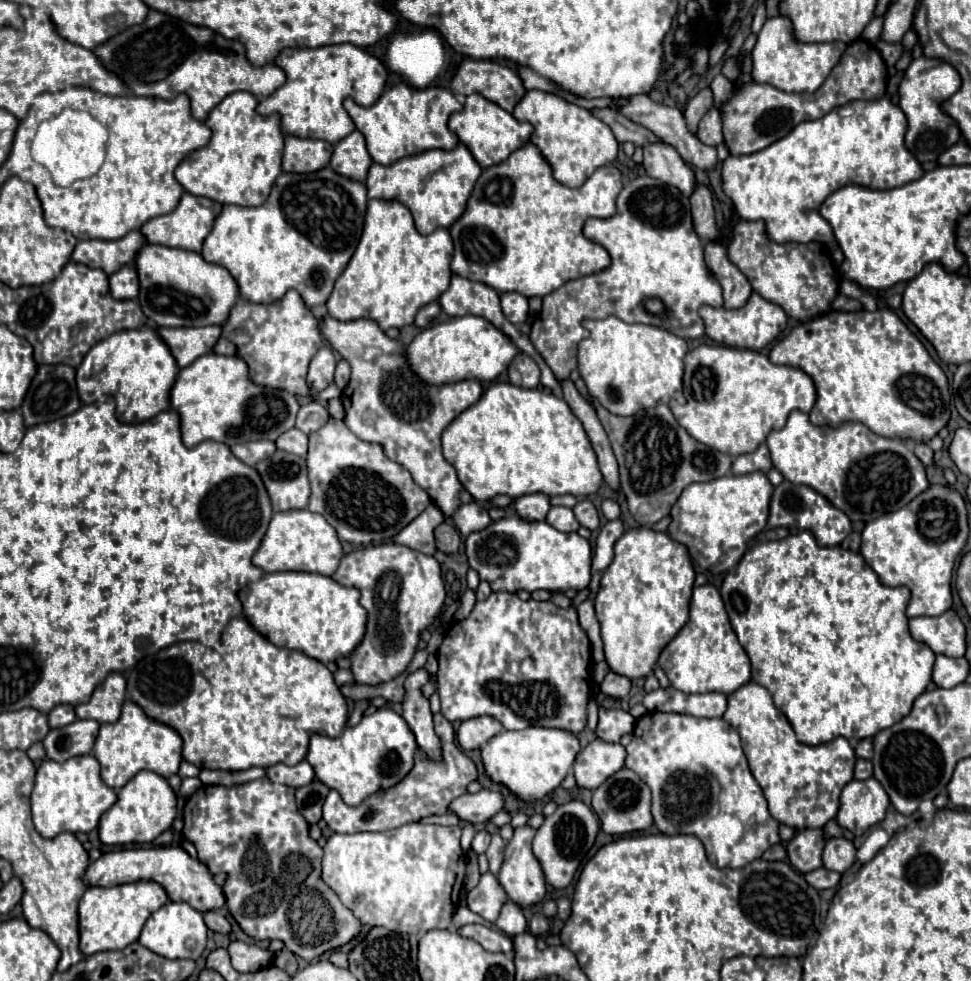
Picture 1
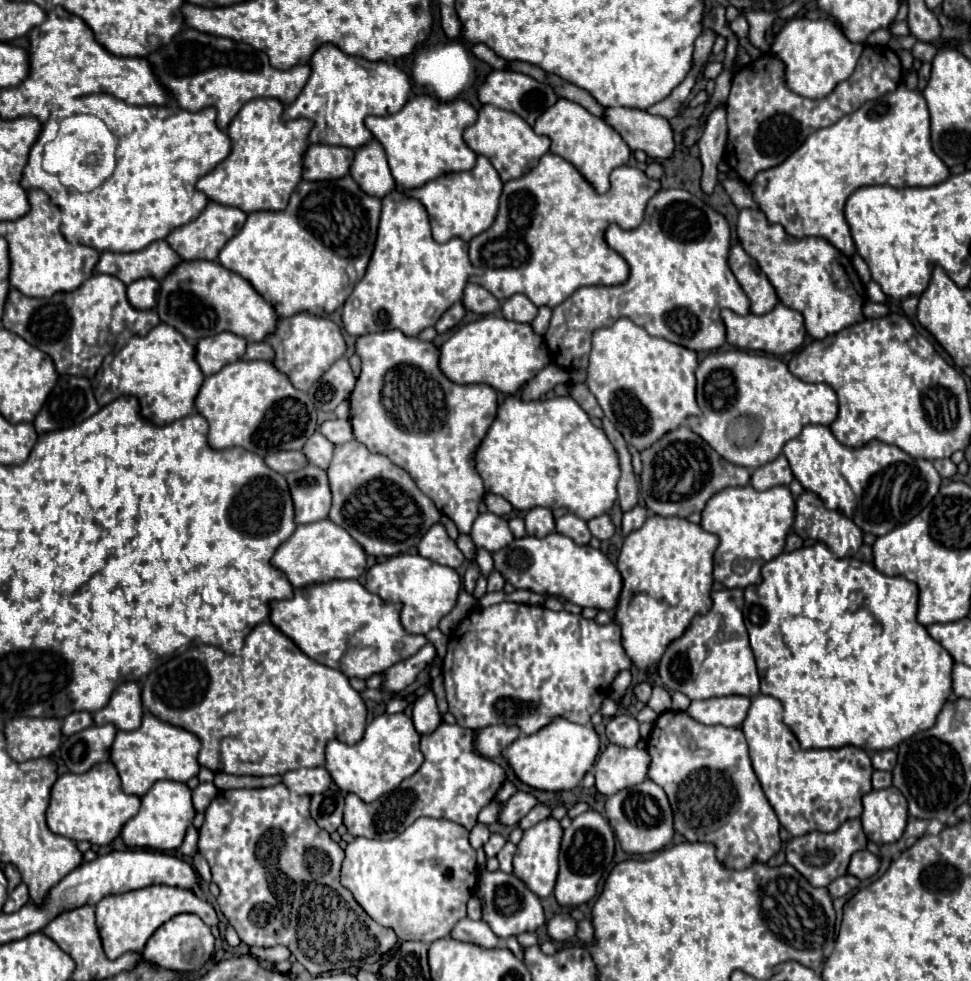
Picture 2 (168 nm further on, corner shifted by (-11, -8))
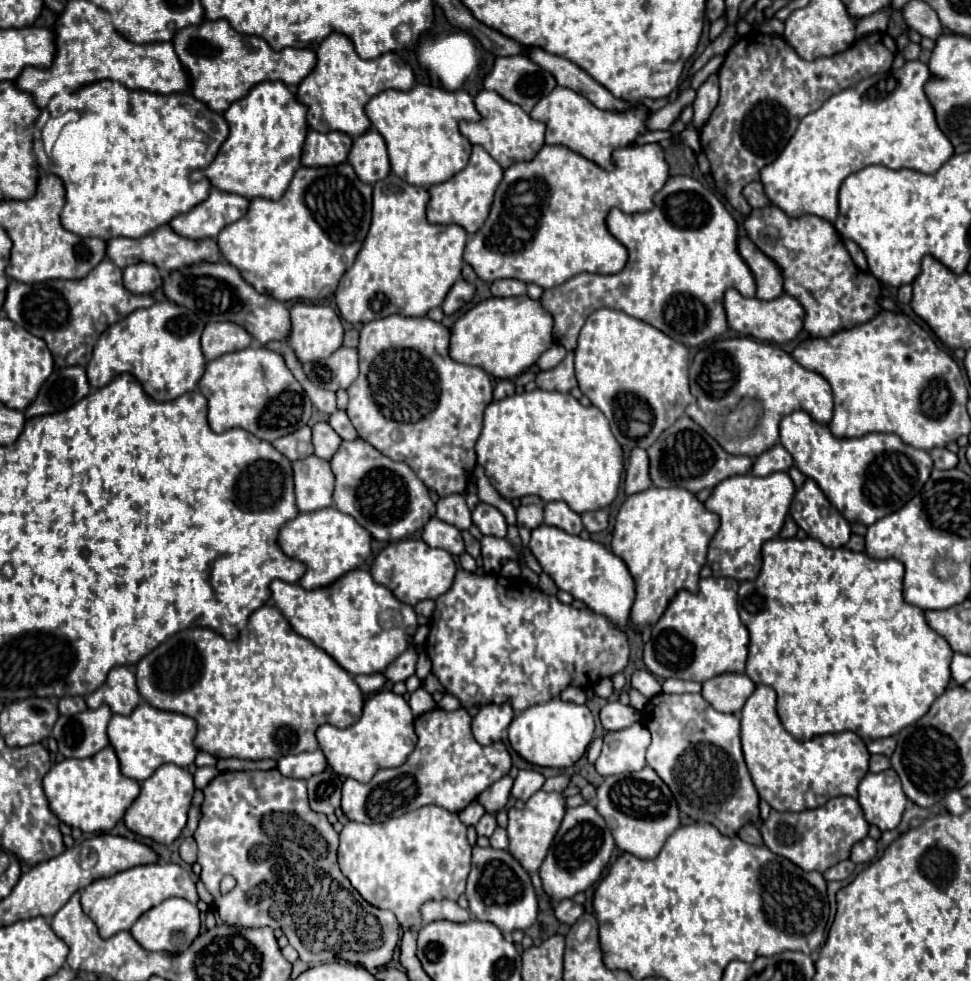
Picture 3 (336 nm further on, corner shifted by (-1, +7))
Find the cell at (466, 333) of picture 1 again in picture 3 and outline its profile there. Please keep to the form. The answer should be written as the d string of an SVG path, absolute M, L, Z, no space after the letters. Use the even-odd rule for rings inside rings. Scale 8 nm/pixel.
M490 297L466 311L452 327L450 355L458 363L478 365L496 379L514 379L536 365L538 357L550 349L554 319L542 307L540 299Z

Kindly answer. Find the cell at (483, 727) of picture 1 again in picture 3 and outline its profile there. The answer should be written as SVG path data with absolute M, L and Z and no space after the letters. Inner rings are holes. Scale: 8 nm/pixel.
M494 703L486 705L474 717L472 733L478 743L490 745L490 743L502 739L502 735L508 729L512 719L514 719L514 711L508 703L506 705L494 705Z

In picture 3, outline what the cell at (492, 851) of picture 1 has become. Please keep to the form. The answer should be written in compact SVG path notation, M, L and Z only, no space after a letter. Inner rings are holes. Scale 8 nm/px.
M496 827L496 831L494 831L492 837L490 837L490 845L492 845L494 849L508 849L508 835L506 835L506 829Z

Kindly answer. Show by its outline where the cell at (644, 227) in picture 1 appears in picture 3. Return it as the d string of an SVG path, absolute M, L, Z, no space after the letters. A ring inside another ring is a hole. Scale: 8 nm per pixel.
M670 177L662 191L654 195L654 209L646 213L626 215L620 209L612 209L608 215L610 233L622 241L630 253L626 267L616 275L590 275L580 273L566 283L546 289L542 295L542 305L554 317L554 339L568 351L576 349L578 331L586 317L598 307L610 307L624 311L636 319L642 319L678 343L686 347L698 347L710 339L726 333L726 313L724 313L724 291L738 289L744 297L756 295L756 281L750 267L738 253L738 223L722 201L708 191L700 181L692 177Z

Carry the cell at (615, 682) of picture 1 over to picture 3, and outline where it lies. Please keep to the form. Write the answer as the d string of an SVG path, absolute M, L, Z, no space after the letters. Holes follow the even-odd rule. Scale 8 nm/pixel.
M646 669L634 671L634 675L632 675L632 687L638 689L648 699L652 699L654 695L658 695L662 691L662 685L658 683L658 679L650 671L646 671Z

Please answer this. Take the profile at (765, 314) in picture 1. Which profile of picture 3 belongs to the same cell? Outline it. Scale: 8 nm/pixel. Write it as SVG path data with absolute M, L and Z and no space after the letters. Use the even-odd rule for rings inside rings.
M728 289L724 295L724 307L726 307L726 315L728 315L728 325L742 333L742 335L752 335L758 341L772 341L772 343L786 343L798 337L798 333L802 331L804 325L804 307L790 295L780 295L772 301L762 301L762 299L748 299L742 297L736 289Z

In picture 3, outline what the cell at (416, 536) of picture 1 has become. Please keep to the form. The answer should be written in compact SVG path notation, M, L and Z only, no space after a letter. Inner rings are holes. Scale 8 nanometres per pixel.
M432 517L426 523L422 539L430 547L440 547L440 549L448 551L450 555L462 555L464 553L464 541L462 541L460 531L454 525L444 523L444 521L436 519L436 517Z

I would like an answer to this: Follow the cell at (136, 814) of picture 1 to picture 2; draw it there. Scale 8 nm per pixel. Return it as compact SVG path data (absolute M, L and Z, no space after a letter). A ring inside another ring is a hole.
M160 780L156 782L142 798L140 798L140 810L134 818L130 818L122 828L122 842L130 848L152 848L170 852L176 850L182 844L182 838L186 834L186 828L192 824L194 808L192 808L192 792L182 782L172 780Z

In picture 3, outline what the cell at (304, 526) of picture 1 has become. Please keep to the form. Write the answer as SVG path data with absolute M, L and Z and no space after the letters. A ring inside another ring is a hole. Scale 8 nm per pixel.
M326 507L312 513L300 513L296 519L288 521L278 537L282 551L306 563L306 573L300 579L304 589L322 589L330 581L338 581L342 573L358 569L372 555L372 537L370 533L354 521L354 517L338 511L336 507Z

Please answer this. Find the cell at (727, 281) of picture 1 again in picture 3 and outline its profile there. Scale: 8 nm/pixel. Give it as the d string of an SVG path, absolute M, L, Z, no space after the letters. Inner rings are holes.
M740 237L738 251L756 277L756 285L758 285L756 297L758 299L780 297L784 293L784 287L782 287L784 277L782 277L780 267L770 257L766 257L748 237Z

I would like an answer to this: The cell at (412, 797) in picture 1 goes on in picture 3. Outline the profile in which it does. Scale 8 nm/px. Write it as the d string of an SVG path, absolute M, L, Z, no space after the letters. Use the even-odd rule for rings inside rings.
M434 709L420 717L416 717L416 735L418 745L414 753L408 757L408 761L394 769L380 769L370 783L360 783L354 779L346 779L342 785L342 811L350 821L358 823L384 823L392 817L400 817L402 813L420 809L424 805L438 805L452 813L460 813L464 807L468 807L486 787L496 783L500 777L508 775L512 767L512 757L502 741L496 741L494 745L480 745L472 735L472 717L466 709L458 711L444 711Z

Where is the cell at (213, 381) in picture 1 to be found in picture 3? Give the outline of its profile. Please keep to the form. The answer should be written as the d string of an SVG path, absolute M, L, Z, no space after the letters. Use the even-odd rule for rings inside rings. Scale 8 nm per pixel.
M246 347L236 353L226 353L206 365L206 373L198 383L198 389L208 399L208 423L212 431L222 433L234 427L242 427L250 433L254 433L260 439L274 441L278 437L290 435L296 431L296 427L304 427L310 421L312 415L312 403L302 389L302 385L294 379L292 371L286 367L284 357L280 353L274 353L266 347Z

